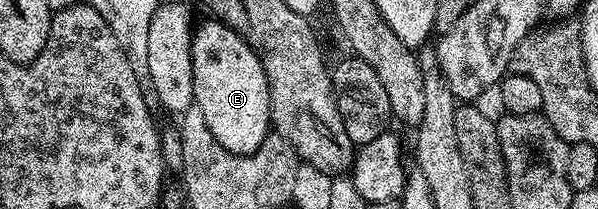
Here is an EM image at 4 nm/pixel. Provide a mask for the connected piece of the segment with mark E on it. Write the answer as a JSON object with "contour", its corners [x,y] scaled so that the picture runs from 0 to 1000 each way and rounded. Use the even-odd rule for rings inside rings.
{"contour":[[[346,91],[326,124],[321,163],[321,316],[324,321],[324,498],[338,531],[338,569],[344,569],[344,608],[351,608],[351,646],[358,646],[358,665],[365,665],[365,684],[371,684],[371,703],[378,703],[378,722],[396,732],[398,742],[411,742],[431,722],[431,703],[438,703],[438,684],[452,651],[452,603],[455,593],[455,555],[452,550],[452,435],[445,397],[445,340],[438,340],[438,301],[431,282],[431,263],[408,201],[398,158],[393,158],[385,124],[371,100],[360,91]]]}

